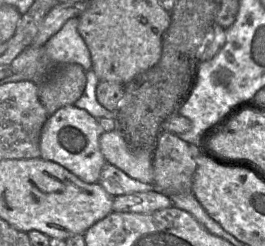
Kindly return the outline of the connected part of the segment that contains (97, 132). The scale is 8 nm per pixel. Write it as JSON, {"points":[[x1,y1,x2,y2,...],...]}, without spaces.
{"points":[[68,105,49,115,40,136,40,158,55,162,86,183,98,183,101,170,107,163,101,150,99,139,103,129,98,119,87,111]]}

